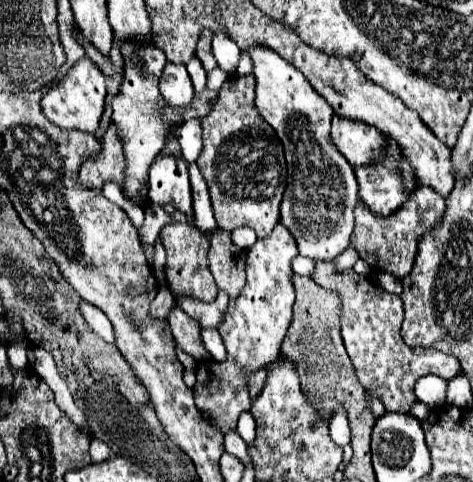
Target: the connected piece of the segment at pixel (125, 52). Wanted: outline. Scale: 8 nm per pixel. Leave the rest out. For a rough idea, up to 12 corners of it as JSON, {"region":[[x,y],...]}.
{"region":[[122,43],[124,83],[112,121],[126,157],[122,195],[142,205],[170,127],[204,119],[204,89],[174,115],[158,91],[168,59]]}

